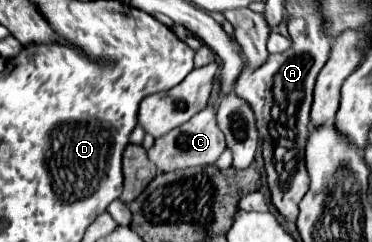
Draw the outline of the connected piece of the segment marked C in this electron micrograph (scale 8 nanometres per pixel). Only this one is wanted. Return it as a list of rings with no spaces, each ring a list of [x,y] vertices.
[[[206,107],[200,113],[196,113],[188,123],[158,137],[154,145],[148,149],[148,159],[156,165],[160,173],[168,173],[196,165],[210,165],[220,157],[224,149],[226,149],[226,141],[224,141],[224,133],[216,125],[216,113],[212,107]]]

